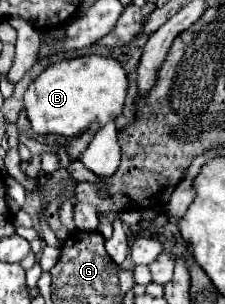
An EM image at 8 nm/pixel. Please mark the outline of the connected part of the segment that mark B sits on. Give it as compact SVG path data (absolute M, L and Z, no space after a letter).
M85 55L75 59L63 59L55 65L49 65L25 91L25 111L37 133L57 133L63 137L79 137L83 135L91 123L99 123L101 127L109 121L115 121L123 113L123 105L127 99L127 73L119 61L101 57L101 55Z

